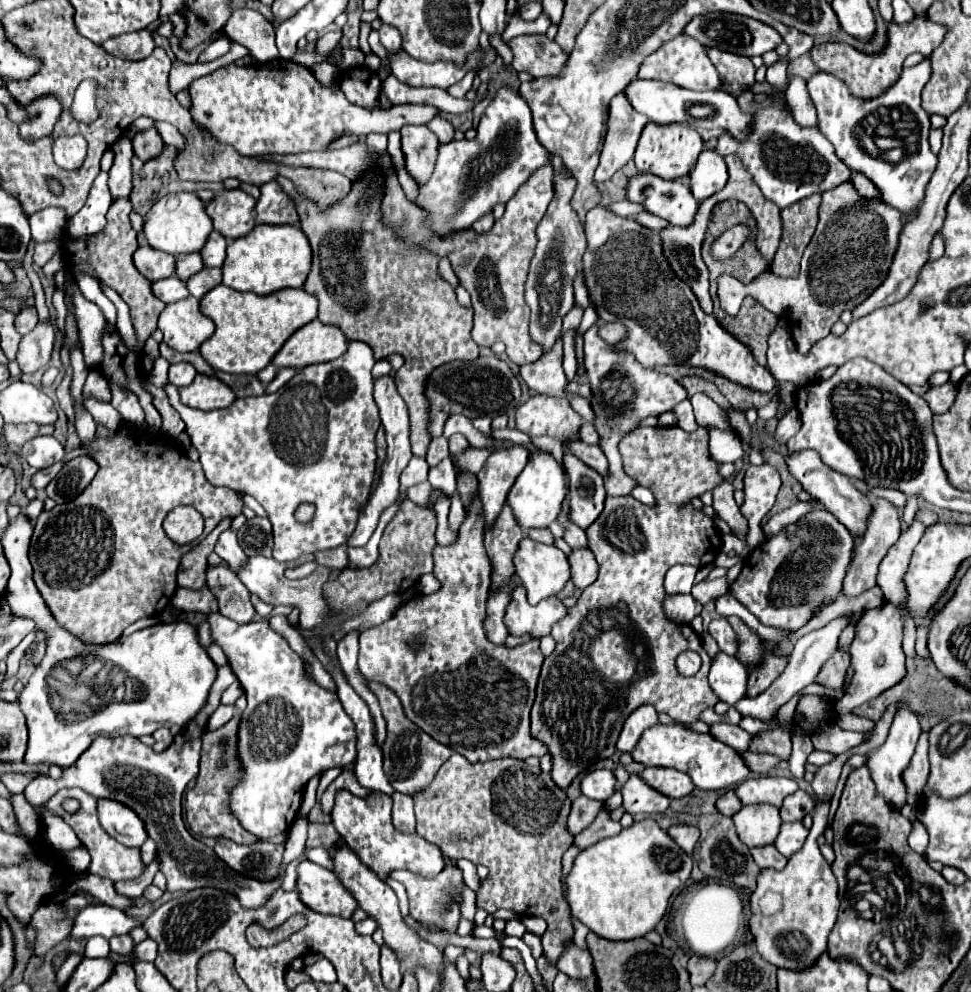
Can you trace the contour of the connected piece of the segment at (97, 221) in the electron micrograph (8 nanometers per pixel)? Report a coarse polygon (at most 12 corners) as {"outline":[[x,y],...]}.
{"outline":[[99,173],[85,207],[67,221],[67,237],[99,233],[111,205],[107,173]]}

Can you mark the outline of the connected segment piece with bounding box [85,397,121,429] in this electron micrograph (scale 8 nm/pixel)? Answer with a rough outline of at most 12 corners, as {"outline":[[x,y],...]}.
{"outline":[[95,397],[85,399],[87,411],[97,423],[113,429],[121,419],[115,407]]}

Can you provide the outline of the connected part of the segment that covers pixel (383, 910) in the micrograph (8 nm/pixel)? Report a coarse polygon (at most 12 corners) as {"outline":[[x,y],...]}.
{"outline":[[349,847],[335,873],[413,973],[433,973],[441,951],[403,923],[397,897]]}

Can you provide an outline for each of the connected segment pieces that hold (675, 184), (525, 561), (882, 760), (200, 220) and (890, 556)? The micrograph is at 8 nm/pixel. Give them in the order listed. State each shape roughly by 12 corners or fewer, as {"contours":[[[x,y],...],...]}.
{"contours":[[[647,173],[629,179],[627,199],[681,227],[701,201],[689,185]],[[521,541],[515,575],[537,605],[571,579],[567,555]],[[897,709],[887,741],[867,769],[879,795],[895,809],[907,797],[903,771],[921,727]],[[193,193],[165,195],[143,235],[171,255],[201,251],[213,221]],[[917,519],[901,531],[879,565],[887,601],[903,603],[903,573],[925,533]]]}

